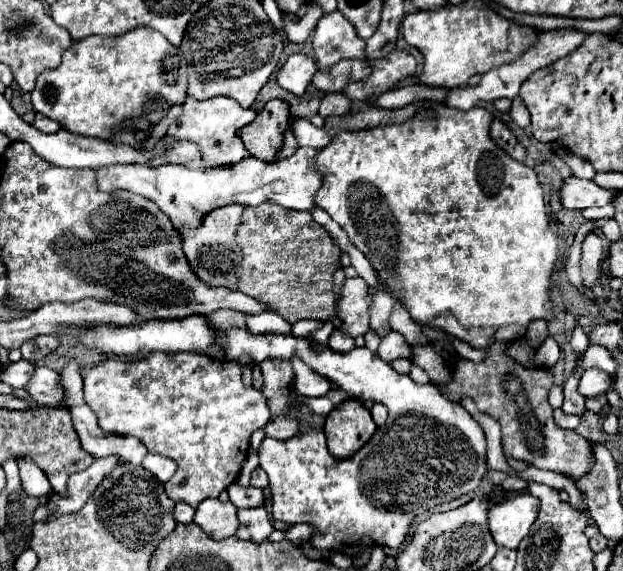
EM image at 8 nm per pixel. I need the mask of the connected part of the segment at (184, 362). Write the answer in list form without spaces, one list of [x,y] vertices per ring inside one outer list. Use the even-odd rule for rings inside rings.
[[[153,352],[139,360],[103,360],[95,368],[83,370],[83,390],[87,406],[97,414],[105,432],[131,434],[139,438],[151,454],[167,456],[177,462],[175,476],[165,484],[165,492],[173,502],[187,502],[197,508],[205,498],[217,498],[239,476],[249,454],[249,438],[255,430],[269,422],[265,396],[253,386],[241,382],[241,366],[237,362],[219,362],[209,356],[163,356]]]

